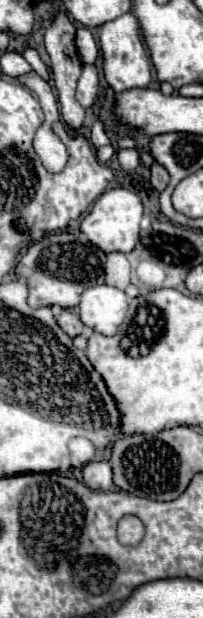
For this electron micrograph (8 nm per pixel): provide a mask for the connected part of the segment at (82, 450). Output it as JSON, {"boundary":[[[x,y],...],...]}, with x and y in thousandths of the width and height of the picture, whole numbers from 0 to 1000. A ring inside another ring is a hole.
{"boundary":[[[345,714],[335,727],[355,739],[355,756],[384,756],[384,759],[404,759],[433,746],[453,746],[463,730],[473,730],[463,717],[443,714]]]}

